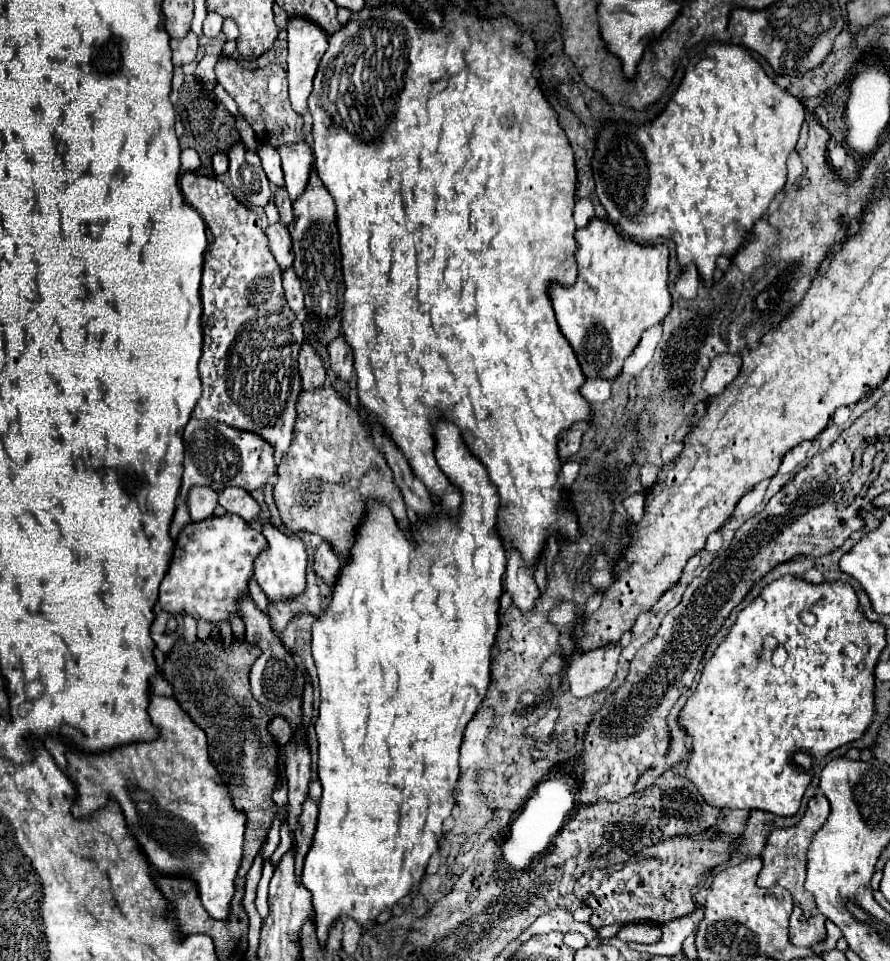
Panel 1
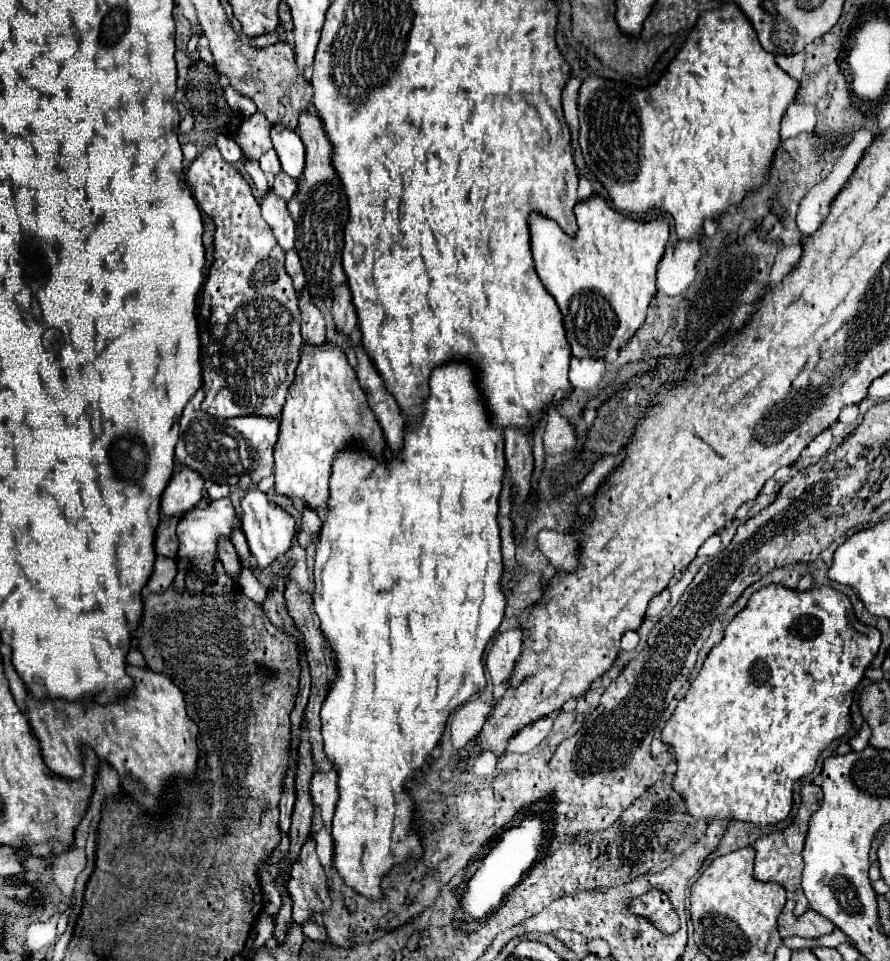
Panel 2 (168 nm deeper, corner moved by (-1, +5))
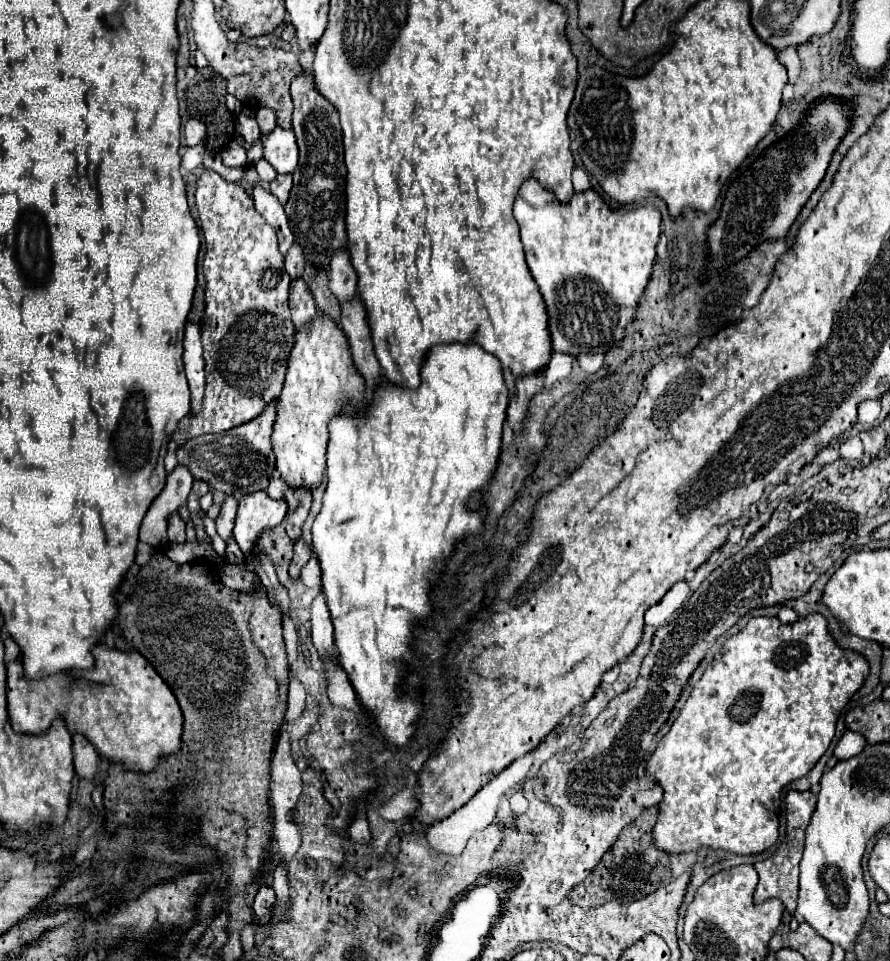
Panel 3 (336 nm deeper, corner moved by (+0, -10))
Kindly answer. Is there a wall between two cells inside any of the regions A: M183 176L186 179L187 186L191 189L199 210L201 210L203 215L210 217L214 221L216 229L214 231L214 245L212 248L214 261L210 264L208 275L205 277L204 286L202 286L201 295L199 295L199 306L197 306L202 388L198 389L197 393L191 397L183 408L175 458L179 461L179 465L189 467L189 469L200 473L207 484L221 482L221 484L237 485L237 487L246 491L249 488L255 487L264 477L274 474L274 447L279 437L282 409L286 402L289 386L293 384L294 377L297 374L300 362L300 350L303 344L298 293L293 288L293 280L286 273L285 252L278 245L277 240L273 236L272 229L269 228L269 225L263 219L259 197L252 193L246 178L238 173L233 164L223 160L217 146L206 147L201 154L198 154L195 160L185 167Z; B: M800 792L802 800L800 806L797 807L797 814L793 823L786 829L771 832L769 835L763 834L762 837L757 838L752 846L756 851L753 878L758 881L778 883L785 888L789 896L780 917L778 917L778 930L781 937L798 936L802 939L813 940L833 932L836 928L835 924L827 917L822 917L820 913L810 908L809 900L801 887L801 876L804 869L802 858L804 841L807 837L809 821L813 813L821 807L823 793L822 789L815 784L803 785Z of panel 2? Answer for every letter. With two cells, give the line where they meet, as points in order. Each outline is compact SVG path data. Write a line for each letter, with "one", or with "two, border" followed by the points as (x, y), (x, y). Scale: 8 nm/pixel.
A: two, border (202, 388), (200, 408), (212, 416), (228, 418), (258, 415), (279, 420)
B: two, border (789, 897), (794, 901), (793, 913), (795, 915), (800, 915), (807, 908), (810, 908)

